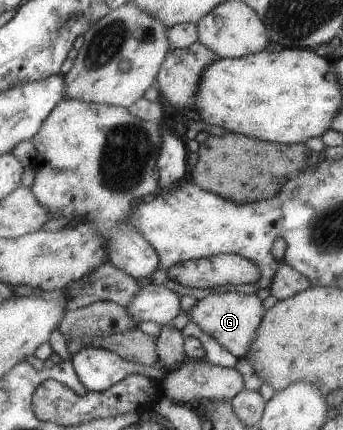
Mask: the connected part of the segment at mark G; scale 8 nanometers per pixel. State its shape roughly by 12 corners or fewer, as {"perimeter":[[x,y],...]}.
{"perimeter":[[210,293],[187,312],[238,358],[266,314],[255,294]]}

